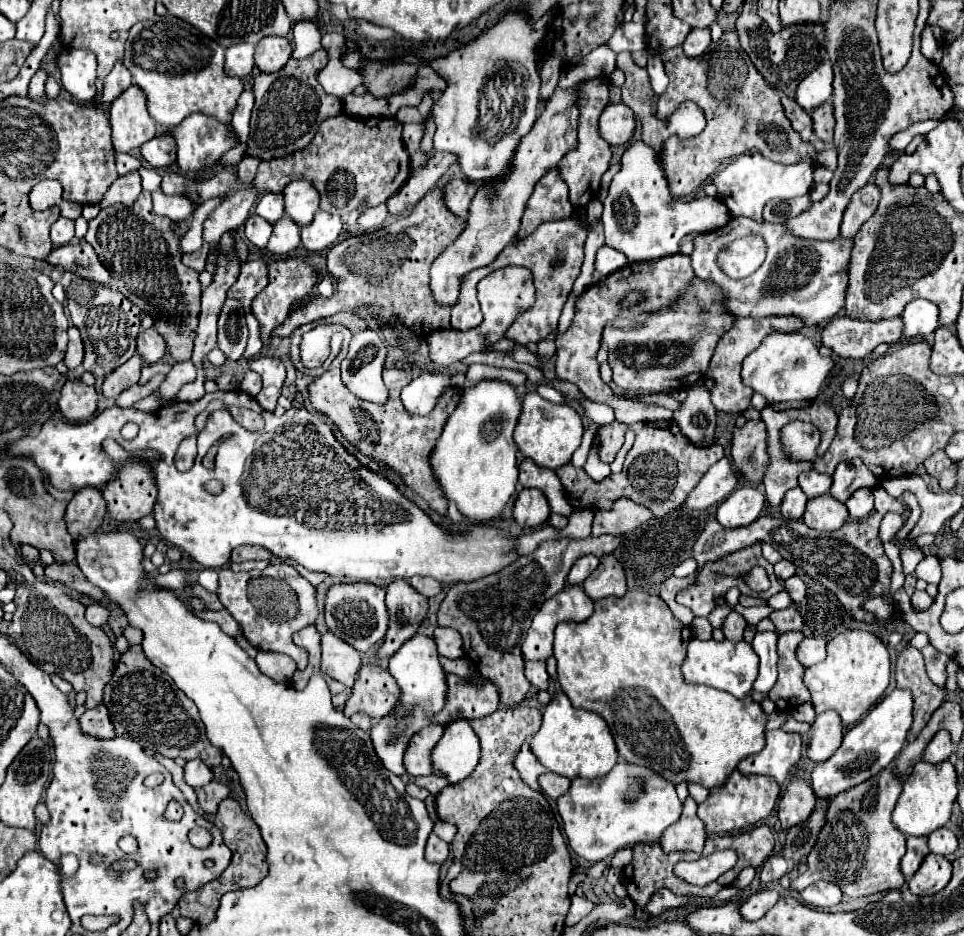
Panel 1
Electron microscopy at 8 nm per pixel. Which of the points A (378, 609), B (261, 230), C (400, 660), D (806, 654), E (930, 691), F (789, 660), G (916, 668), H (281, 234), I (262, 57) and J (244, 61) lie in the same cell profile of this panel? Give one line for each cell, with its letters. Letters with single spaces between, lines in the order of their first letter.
A
B
C
D
E G
F
H
I
J

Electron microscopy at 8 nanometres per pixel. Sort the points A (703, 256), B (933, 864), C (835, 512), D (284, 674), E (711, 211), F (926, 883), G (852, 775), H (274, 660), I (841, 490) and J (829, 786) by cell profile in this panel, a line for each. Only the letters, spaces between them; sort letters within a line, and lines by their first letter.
A
B F
C
D H
E
G J
I

